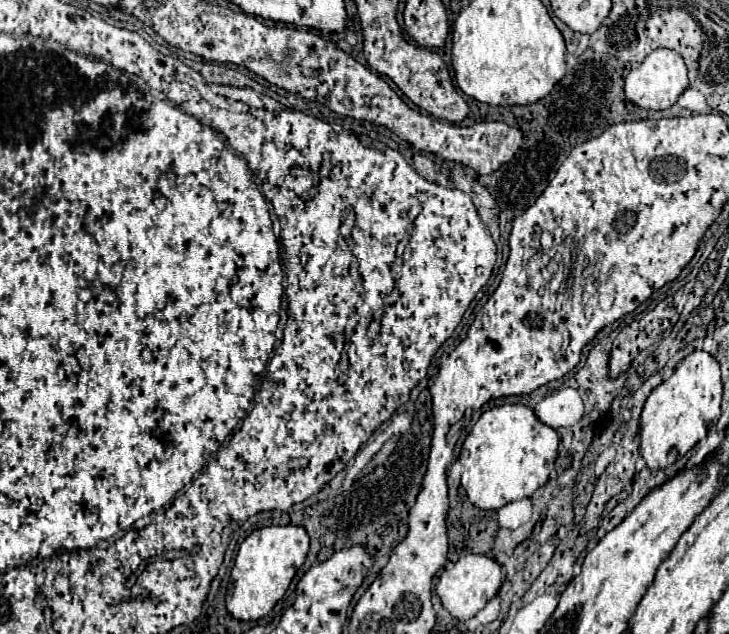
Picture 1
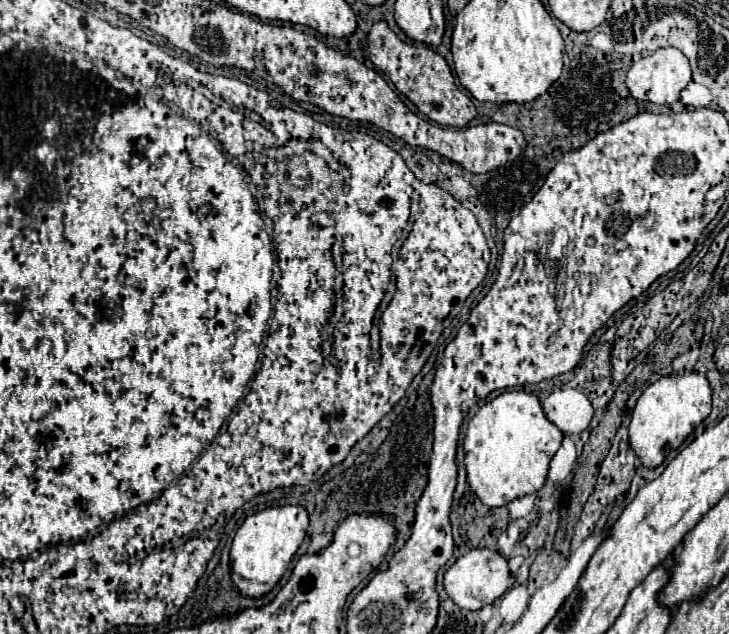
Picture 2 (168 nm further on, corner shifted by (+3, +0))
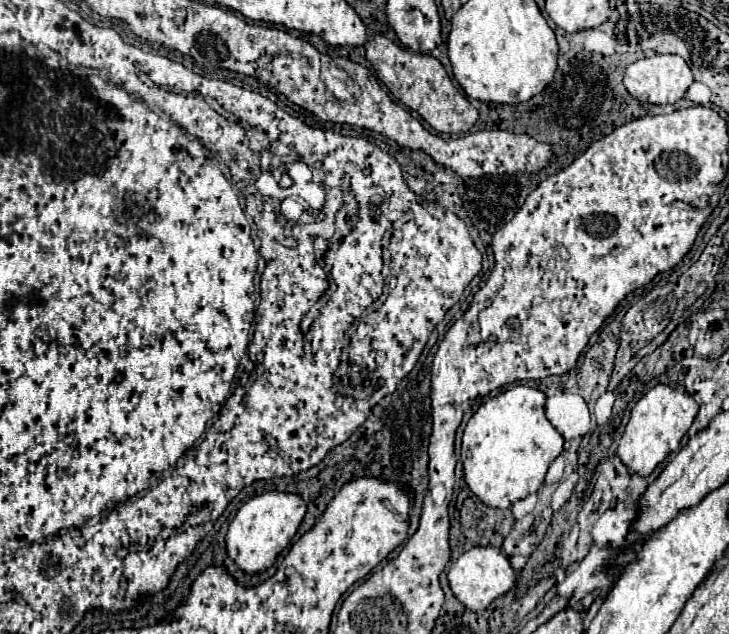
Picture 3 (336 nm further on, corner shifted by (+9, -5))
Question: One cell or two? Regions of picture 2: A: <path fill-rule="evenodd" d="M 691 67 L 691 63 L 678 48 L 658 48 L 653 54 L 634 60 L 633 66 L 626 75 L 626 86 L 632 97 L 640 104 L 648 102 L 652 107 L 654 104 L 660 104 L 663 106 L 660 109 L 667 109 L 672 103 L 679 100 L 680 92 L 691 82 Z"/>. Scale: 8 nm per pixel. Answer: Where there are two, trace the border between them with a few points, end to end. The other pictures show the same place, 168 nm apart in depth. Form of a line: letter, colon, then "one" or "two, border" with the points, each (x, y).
A: one

